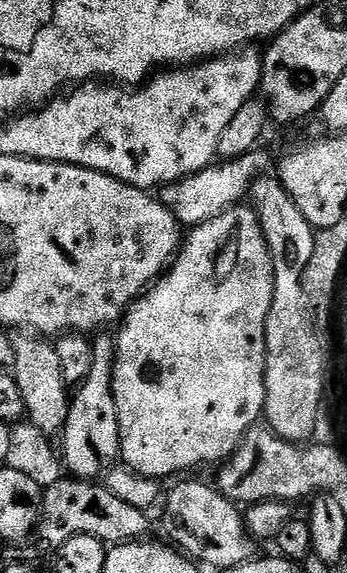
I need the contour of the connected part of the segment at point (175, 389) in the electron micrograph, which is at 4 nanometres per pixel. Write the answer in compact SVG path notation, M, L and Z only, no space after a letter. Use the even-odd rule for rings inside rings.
M249 205L232 206L223 214L201 222L185 235L184 241L165 274L126 311L126 317L117 327L116 345L114 347L114 399L116 416L120 424L120 458L129 469L143 474L146 478L163 480L173 474L182 474L185 470L194 470L197 466L221 464L238 449L242 438L263 417L266 408L266 321L268 308L272 308L274 291L274 265L264 240L264 232L258 223L253 209Z

